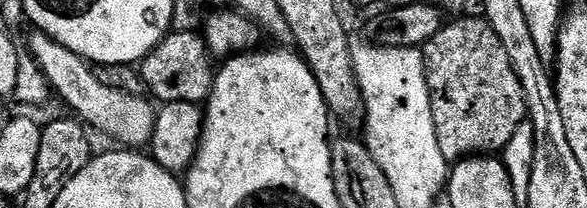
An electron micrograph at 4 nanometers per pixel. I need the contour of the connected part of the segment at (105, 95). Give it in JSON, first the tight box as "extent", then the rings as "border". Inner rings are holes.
{"extent":[29,31,157,151],"border":[[[35,31],[32,34],[29,43],[31,56],[38,60],[40,70],[46,77],[54,96],[59,96],[76,113],[72,114],[84,126],[92,130],[95,128],[97,132],[120,141],[123,144],[120,146],[131,151],[139,151],[150,146],[155,131],[157,109],[146,96],[122,93],[105,87],[104,84],[100,84],[100,80],[94,78],[92,66],[82,57],[78,57],[64,45],[56,43],[47,33]]]}

